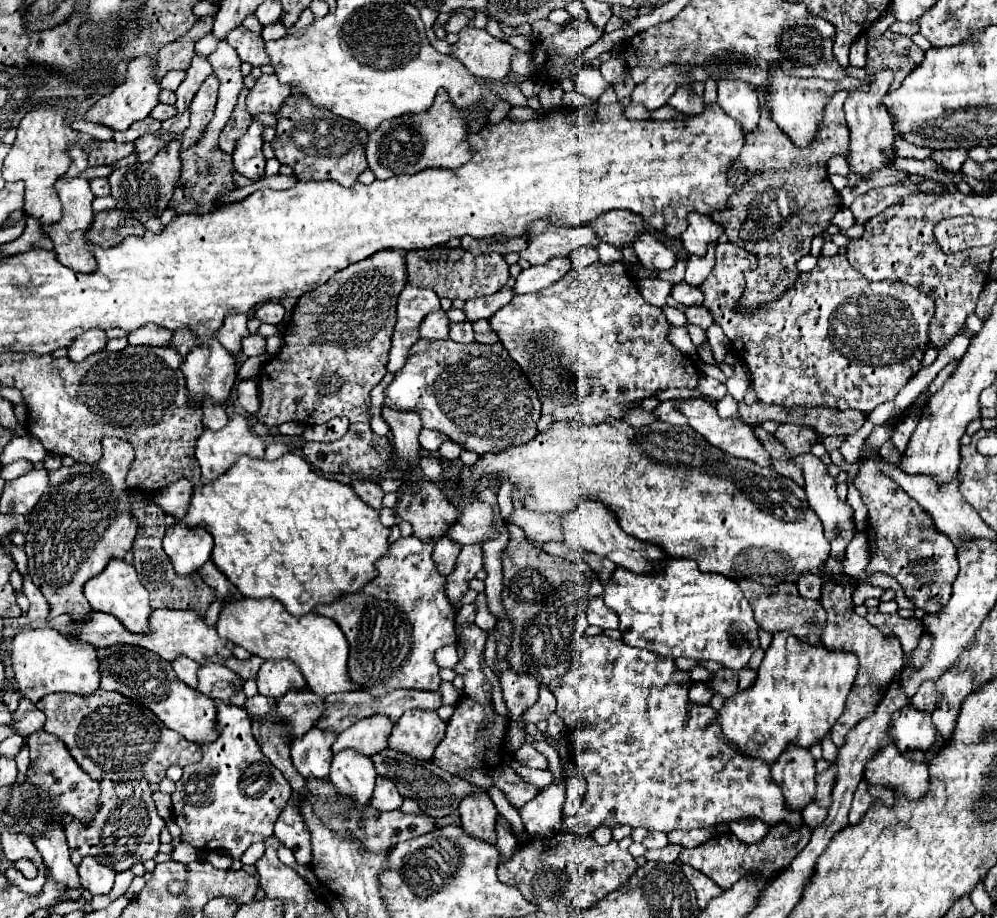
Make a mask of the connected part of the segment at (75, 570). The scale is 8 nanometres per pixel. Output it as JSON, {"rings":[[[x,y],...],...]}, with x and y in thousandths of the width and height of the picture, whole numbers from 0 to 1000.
{"rings":[[[104,476],[102,478],[102,498],[98,504],[74,504],[72,509],[60,509],[56,513],[48,515],[50,531],[40,541],[38,550],[28,561],[28,581],[26,581],[26,605],[28,605],[28,618],[34,633],[46,635],[34,635],[42,648],[48,653],[52,666],[50,672],[58,672],[62,668],[72,670],[72,674],[84,674],[92,661],[84,653],[82,639],[88,631],[98,626],[108,609],[116,607],[122,609],[126,600],[130,600],[138,570],[132,563],[132,548],[130,548],[130,533],[126,528],[126,517],[134,504],[134,487],[120,476]]]}

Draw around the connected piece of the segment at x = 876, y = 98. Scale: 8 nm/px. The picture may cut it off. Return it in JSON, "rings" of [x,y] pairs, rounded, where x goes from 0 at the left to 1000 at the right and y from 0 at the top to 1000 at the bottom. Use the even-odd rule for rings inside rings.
{"rings":[[[855,73],[857,84],[861,86],[869,86],[873,90],[873,99],[871,101],[857,101],[851,103],[849,112],[847,112],[847,123],[849,123],[849,132],[851,132],[851,141],[853,141],[853,167],[849,169],[851,182],[855,188],[863,191],[863,193],[871,193],[877,184],[885,184],[891,182],[899,167],[897,167],[897,147],[895,147],[895,136],[891,130],[891,121],[887,121],[887,117],[883,117],[883,108],[891,101],[897,80],[895,77],[883,77],[883,82],[873,84],[867,75],[859,75]]]}

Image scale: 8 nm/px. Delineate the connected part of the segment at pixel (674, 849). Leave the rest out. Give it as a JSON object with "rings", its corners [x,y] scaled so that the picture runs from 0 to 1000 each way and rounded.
{"rings":[[[668,920],[666,925],[660,925],[660,927],[656,927],[656,925],[652,925],[652,927],[648,927],[648,936],[650,938],[662,938],[662,940],[676,940],[678,936],[680,936],[680,931],[682,931],[682,920]]]}

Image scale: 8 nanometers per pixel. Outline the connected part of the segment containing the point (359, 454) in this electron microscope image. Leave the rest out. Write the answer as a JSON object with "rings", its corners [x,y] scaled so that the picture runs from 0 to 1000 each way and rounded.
{"rings":[[[383,273],[361,286],[339,295],[329,304],[329,308],[305,319],[293,341],[293,350],[287,356],[283,369],[285,376],[279,387],[275,387],[261,404],[261,448],[259,459],[269,465],[279,465],[283,461],[295,459],[301,463],[327,461],[337,452],[345,452],[351,459],[351,474],[339,485],[339,498],[335,504],[321,500],[319,509],[325,515],[359,515],[367,520],[381,520],[395,509],[395,489],[387,476],[379,476],[371,467],[371,426],[387,408],[387,395],[391,385],[391,369],[397,352],[397,326],[407,310],[407,284],[405,273]]]}

